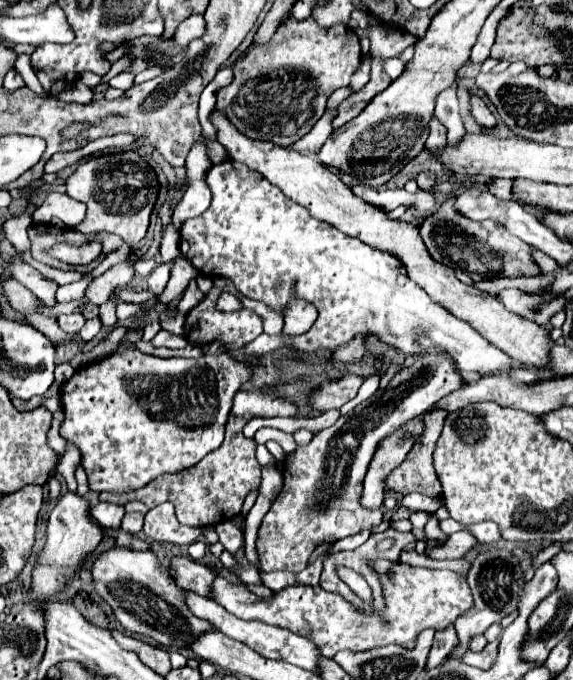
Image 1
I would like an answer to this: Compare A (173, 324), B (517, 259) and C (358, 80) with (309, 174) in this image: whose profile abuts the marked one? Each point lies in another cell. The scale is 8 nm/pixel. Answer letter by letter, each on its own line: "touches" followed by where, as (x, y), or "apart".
A: apart
B: touches (431, 255)
C: apart

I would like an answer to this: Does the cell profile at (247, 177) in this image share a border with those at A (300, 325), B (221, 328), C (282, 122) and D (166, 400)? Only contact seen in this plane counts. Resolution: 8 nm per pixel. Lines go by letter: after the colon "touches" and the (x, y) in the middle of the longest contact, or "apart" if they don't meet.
A: touches (314, 320)
B: touches (253, 339)
C: apart
D: touches (254, 355)

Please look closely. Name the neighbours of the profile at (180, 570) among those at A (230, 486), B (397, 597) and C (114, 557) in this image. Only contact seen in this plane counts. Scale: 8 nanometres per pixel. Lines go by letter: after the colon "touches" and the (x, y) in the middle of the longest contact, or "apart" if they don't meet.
A: apart
B: touches (210, 587)
C: touches (175, 583)

